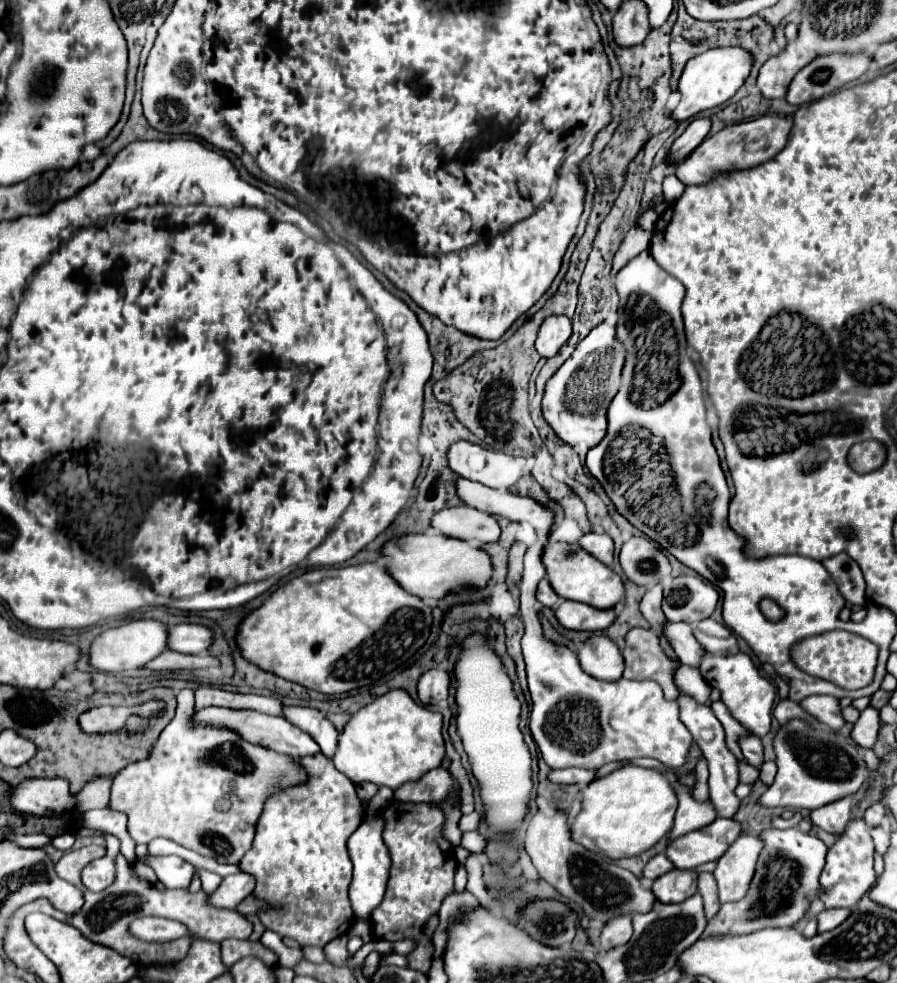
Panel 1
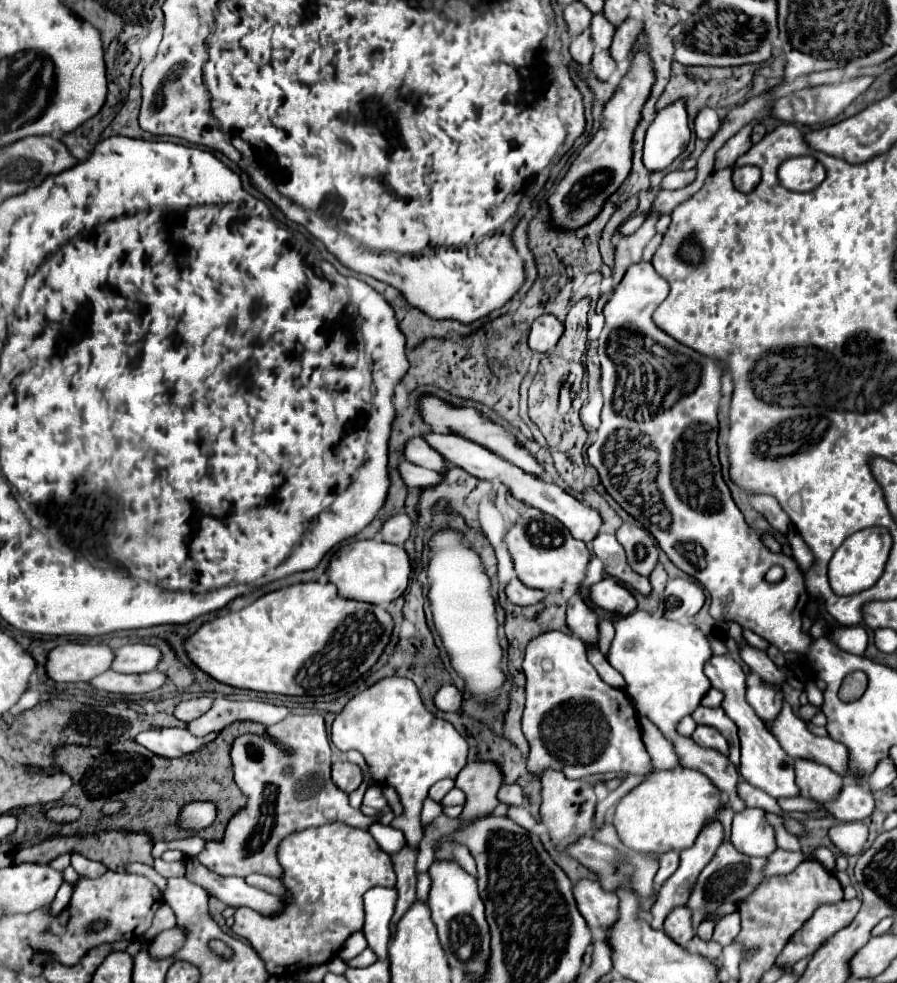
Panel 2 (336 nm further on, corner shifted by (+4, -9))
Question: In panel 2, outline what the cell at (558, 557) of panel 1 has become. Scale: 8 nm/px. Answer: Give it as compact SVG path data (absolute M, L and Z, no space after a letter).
M526 507L522 511L520 521L506 535L506 545L514 557L518 579L532 589L560 591L560 585L564 583L580 587L586 577L586 565L590 561L588 547L582 541L574 539L558 519L544 515L534 507Z

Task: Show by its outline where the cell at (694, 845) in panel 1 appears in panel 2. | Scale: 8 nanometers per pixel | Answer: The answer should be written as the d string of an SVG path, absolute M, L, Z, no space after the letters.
M744 809L732 821L732 845L750 857L768 857L776 849L774 831L764 821L762 809Z

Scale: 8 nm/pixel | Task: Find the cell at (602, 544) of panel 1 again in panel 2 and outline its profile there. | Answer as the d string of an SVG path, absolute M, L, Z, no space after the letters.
M598 533L594 537L594 541L592 541L592 551L602 561L606 575L622 581L628 587L634 587L644 597L650 597L652 589L650 589L648 577L636 575L628 567L626 559L624 559L624 549L620 547L620 543L618 543L618 539L614 535L610 535L610 533Z

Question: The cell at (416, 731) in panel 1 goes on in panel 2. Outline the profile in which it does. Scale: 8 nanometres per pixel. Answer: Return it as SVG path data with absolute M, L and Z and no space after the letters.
M386 677L370 689L354 695L336 715L330 729L330 741L342 753L350 749L362 753L374 783L396 789L404 805L404 815L396 817L392 827L402 829L406 843L412 847L418 847L424 835L420 827L420 811L428 797L428 789L440 779L456 779L464 769L468 755L464 737L452 723L426 711L416 685L404 677Z

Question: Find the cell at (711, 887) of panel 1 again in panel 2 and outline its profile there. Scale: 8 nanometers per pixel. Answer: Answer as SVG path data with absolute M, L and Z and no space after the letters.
M694 935L692 941L690 941L690 949L692 949L694 953L700 953L700 955L710 957L710 959L722 959L722 945L716 943L714 939L702 941L698 935Z

